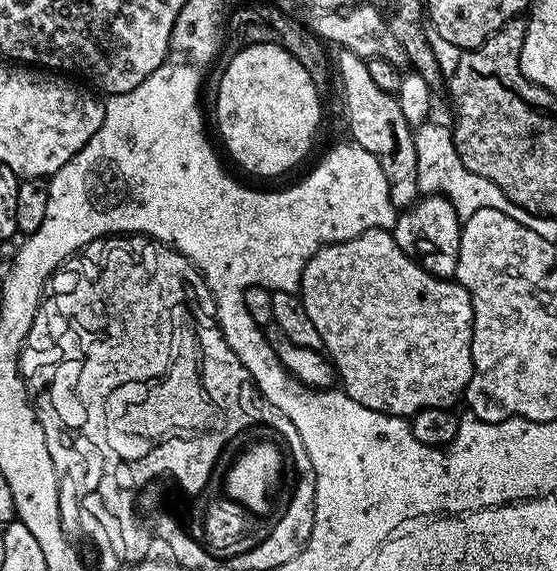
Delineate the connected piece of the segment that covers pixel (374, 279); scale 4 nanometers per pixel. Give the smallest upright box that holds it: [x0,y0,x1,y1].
[300,230,474,418]

